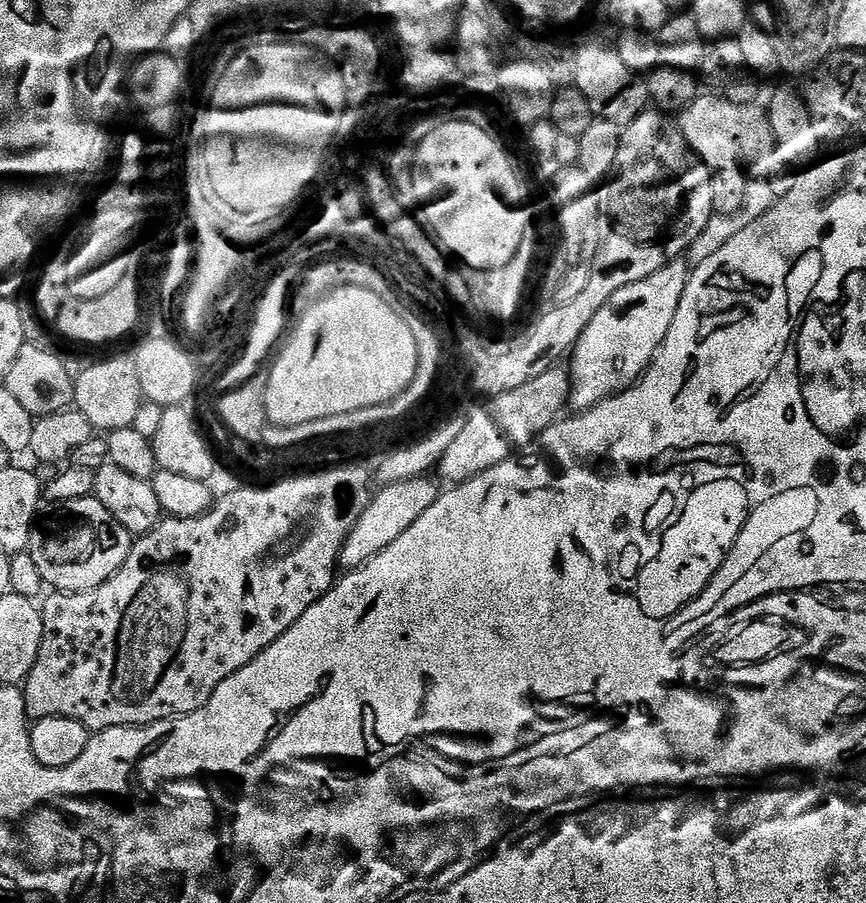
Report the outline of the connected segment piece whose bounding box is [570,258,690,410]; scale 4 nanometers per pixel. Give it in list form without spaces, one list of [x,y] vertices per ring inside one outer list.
[[[687,259],[672,260],[662,270],[650,274],[650,278],[622,286],[618,294],[600,307],[570,353],[573,409],[593,408],[625,392],[644,375],[670,330],[670,322],[674,322],[674,314],[678,314],[678,302],[686,290],[689,275]]]

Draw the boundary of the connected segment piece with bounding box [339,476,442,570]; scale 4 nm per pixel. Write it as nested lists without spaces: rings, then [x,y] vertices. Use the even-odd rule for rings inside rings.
[[[419,476],[406,482],[383,485],[373,495],[362,518],[358,518],[354,530],[350,530],[340,551],[339,567],[344,570],[360,568],[370,562],[370,558],[382,554],[382,550],[386,550],[390,542],[402,538],[402,534],[406,534],[406,530],[410,530],[410,526],[414,526],[414,522],[418,522],[418,518],[422,518],[422,514],[426,514],[426,510],[430,510],[430,506],[434,506],[434,502],[439,498],[442,488],[433,480],[428,476]]]

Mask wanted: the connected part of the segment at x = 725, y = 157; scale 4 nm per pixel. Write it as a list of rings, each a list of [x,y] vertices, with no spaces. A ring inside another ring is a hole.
[[[700,94],[692,104],[683,107],[678,123],[686,142],[700,156],[701,162],[713,170],[739,169],[742,164],[752,164],[773,151],[772,127],[763,107],[734,106],[723,95]]]

